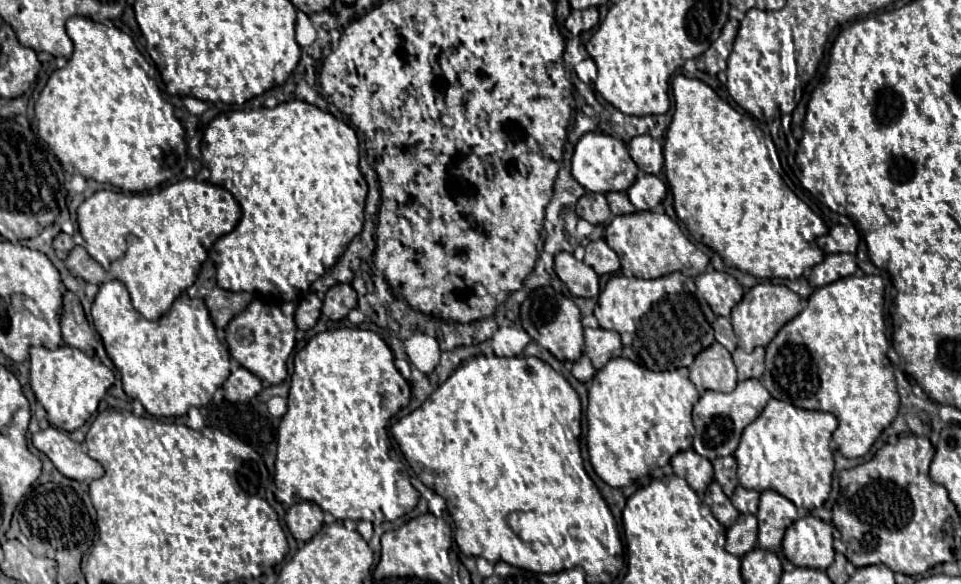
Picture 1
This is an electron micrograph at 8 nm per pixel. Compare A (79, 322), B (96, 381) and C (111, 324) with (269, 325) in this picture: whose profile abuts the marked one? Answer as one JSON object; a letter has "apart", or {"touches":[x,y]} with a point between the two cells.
{"A":"apart","B":"apart","C":{"touches":[227,347]}}

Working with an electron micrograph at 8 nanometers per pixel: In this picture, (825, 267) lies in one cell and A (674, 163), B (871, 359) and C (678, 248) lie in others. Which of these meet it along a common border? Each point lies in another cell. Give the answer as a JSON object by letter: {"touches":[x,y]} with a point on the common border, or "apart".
{"A":{"touches":[818,263]},"B":{"touches":[835,281]},"C":"apart"}

